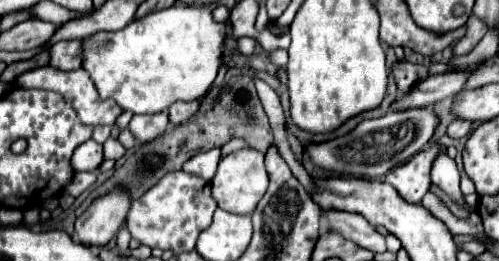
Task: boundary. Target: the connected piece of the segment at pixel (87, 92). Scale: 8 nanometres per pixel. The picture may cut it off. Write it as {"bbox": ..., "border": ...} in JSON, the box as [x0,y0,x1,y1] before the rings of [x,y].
{"bbox":[16,67,122,125],"border":[[[40,67],[40,69],[32,69],[28,73],[22,73],[20,77],[16,77],[16,83],[24,89],[48,89],[48,91],[56,91],[62,97],[66,97],[72,107],[76,109],[76,113],[80,115],[80,121],[84,125],[114,125],[114,121],[118,119],[118,115],[122,113],[122,109],[114,103],[114,101],[104,101],[100,99],[100,95],[96,93],[96,87],[92,85],[92,79],[88,77],[88,73],[84,69],[76,69],[76,71],[62,71],[56,67]]]}

